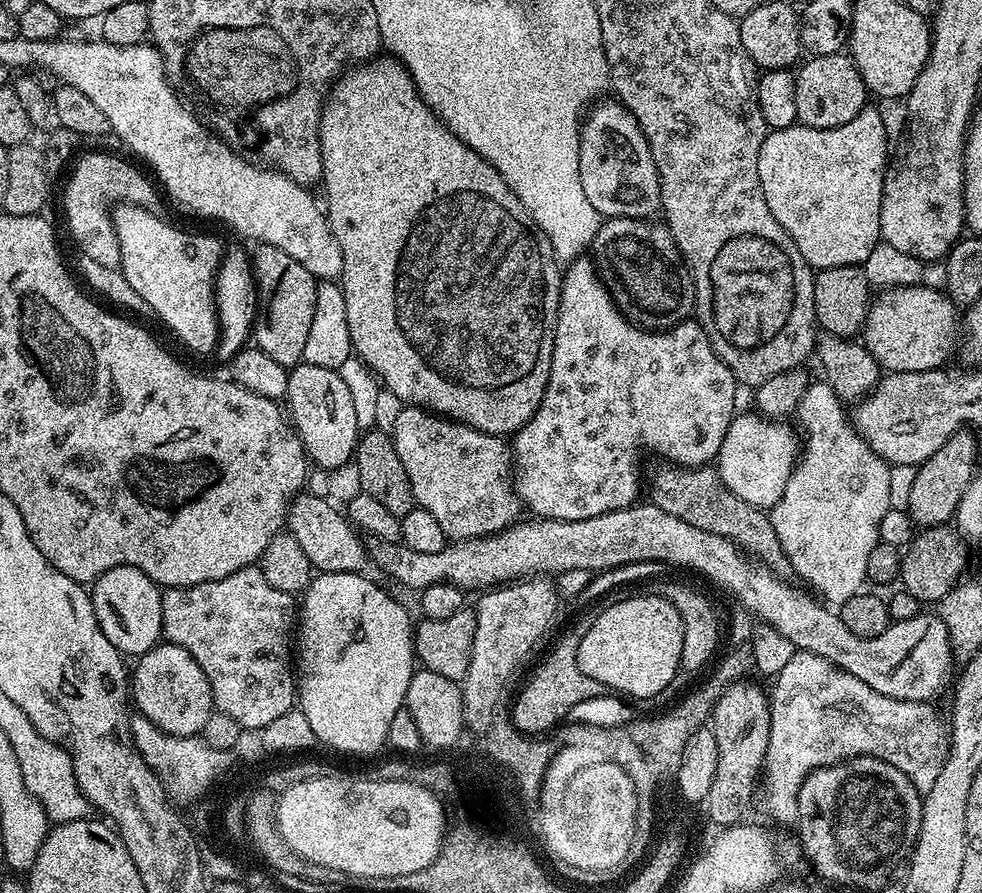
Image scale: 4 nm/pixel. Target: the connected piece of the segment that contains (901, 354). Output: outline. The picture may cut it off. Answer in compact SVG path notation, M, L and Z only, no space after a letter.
M921 282L900 287L885 287L883 290L877 291L874 299L869 303L862 329L864 347L870 350L870 354L880 363L880 367L885 373L925 372L935 368L944 368L947 360L952 356L952 351L955 348L957 351L961 336L962 316L957 305L953 304L952 299L941 289L928 288Z

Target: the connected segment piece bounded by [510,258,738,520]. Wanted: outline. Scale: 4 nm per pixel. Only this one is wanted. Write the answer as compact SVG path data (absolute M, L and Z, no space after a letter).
M577 258L567 265L560 281L560 305L556 315L556 333L554 334L554 350L550 362L550 378L546 382L544 397L540 400L538 410L514 433L510 440L510 451L514 465L514 487L516 497L521 505L528 508L533 517L546 520L581 520L582 518L598 518L598 514L606 514L614 510L629 508L637 503L640 492L640 455L653 452L656 456L665 456L665 461L683 468L699 468L713 463L720 455L722 438L726 438L726 430L732 417L737 415L736 388L738 381L734 374L718 358L714 346L710 346L704 327L695 319L689 318L672 328L663 330L645 330L630 323L620 309L604 281L601 280L596 265L588 258Z

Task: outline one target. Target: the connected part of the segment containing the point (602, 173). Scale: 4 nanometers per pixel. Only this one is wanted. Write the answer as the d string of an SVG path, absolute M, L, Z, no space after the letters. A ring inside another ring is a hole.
M608 99L600 102L605 102L605 104L597 103L587 113L586 119L580 125L580 174L586 197L590 198L590 202L601 214L613 212L622 216L637 218L651 217L661 211L661 206L660 179L658 178L658 170L654 166L654 158L650 154L650 146L638 126L634 114L630 114L630 110L615 99Z

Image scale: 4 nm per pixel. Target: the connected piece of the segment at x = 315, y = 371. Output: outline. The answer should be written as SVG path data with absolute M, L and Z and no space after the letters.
M303 362L291 369L288 373L286 412L291 427L295 428L309 461L315 467L331 470L353 459L362 430L358 426L358 418L354 418L354 401L350 398L350 389L346 382L342 382L337 369Z

